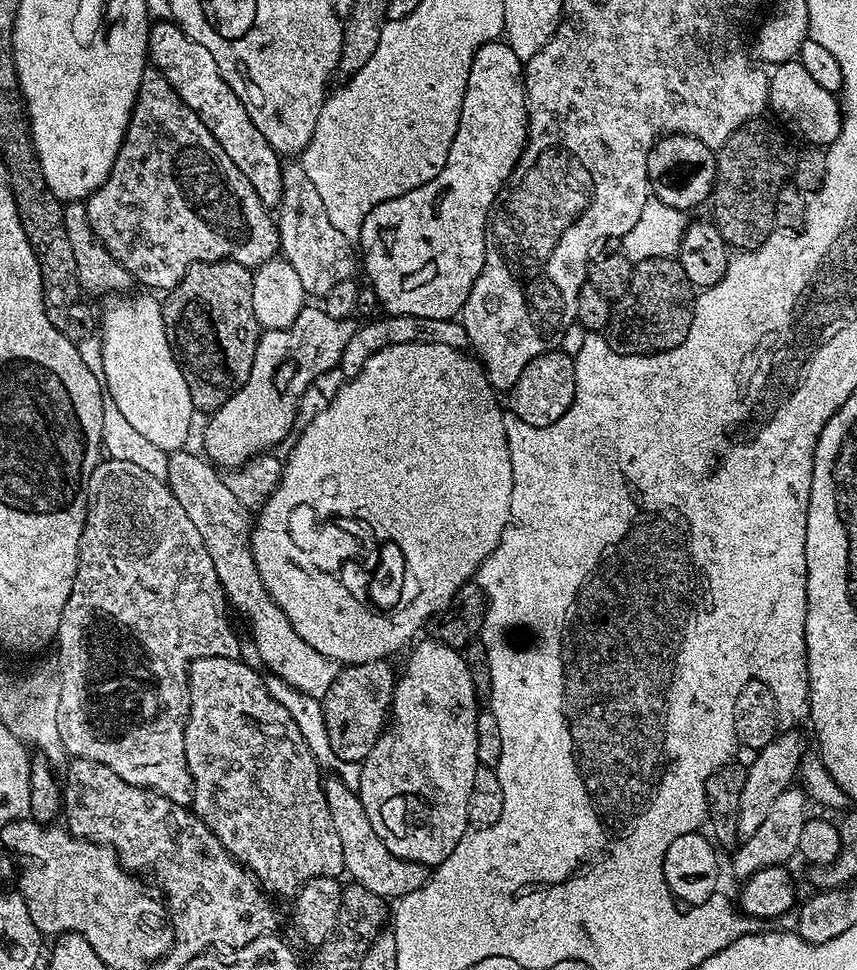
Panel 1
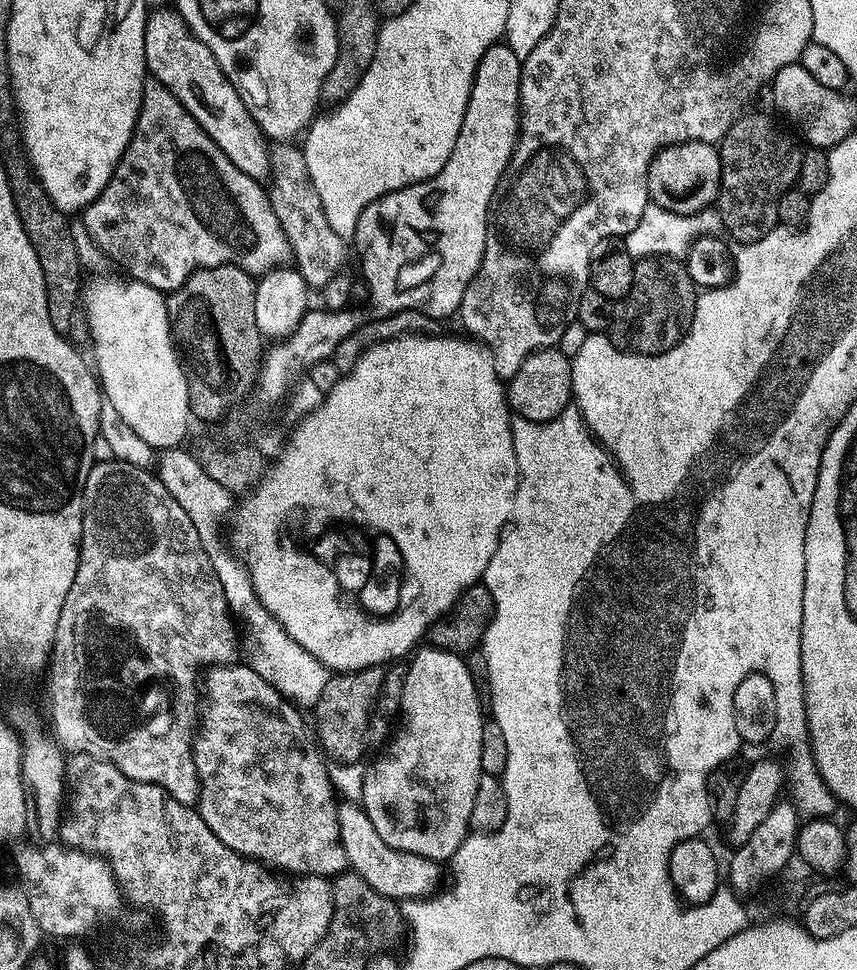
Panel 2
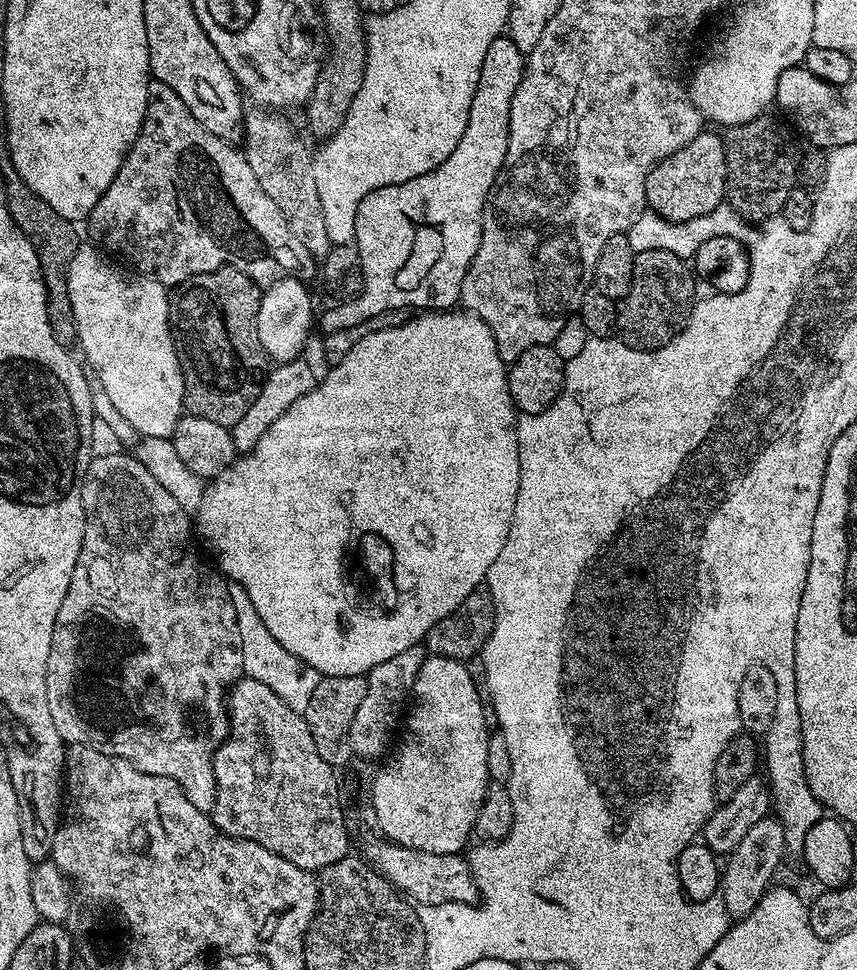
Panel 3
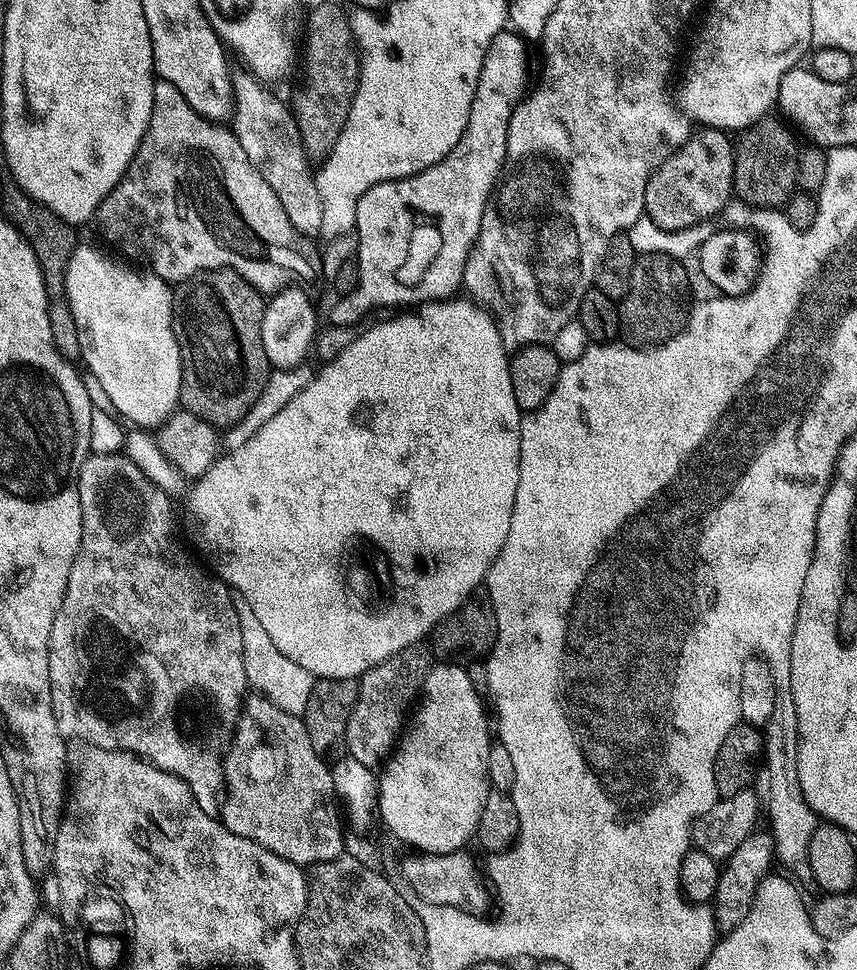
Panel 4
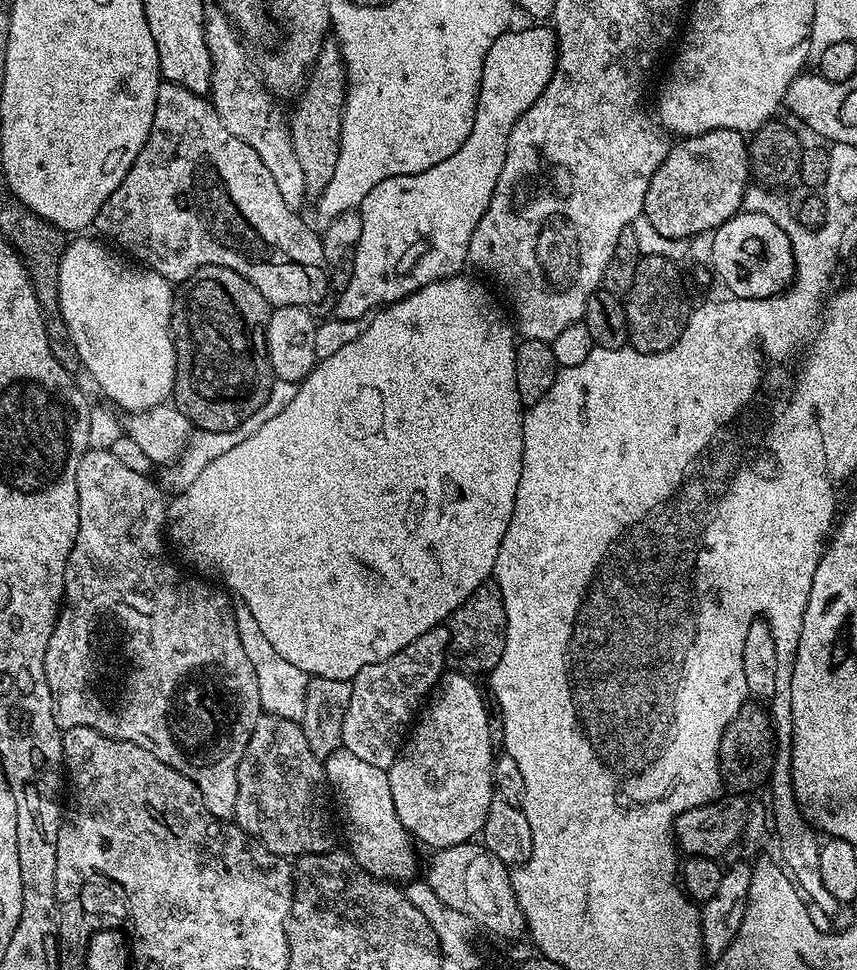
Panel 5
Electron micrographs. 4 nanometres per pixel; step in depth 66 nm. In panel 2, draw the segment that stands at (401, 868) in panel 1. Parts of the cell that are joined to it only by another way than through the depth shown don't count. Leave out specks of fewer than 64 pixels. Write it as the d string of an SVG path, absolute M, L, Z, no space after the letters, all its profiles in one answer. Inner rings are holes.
M359 803L339 805L338 826L342 850L346 850L348 868L366 882L370 882L370 886L374 886L378 894L388 896L397 902L423 900L431 897L441 887L439 886L441 865L430 858L399 852L386 846L386 842L382 842L382 837L378 835L378 830L374 830L374 822L370 822L370 818Z

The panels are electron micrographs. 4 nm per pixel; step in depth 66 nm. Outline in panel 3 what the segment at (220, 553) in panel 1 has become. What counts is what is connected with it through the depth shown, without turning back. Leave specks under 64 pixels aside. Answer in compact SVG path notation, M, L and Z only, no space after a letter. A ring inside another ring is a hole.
M229 583L228 597L234 602L234 614L238 614L238 638L242 638L242 666L244 676L250 680L262 682L262 686L268 686L274 694L290 706L290 710L304 713L306 706L310 706L310 694L314 694L318 674L312 668L307 667L270 630L266 630L266 622L258 618L258 610L254 610L254 602L250 602L250 594L242 590L240 584Z

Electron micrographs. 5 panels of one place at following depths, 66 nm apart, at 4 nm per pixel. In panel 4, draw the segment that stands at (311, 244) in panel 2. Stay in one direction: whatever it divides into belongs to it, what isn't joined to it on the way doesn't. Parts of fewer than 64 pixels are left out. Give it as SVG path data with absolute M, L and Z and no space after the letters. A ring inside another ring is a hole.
M251 74L231 77L232 110L230 130L238 138L242 150L246 150L246 158L254 162L254 166L270 182L270 190L278 194L278 202L282 202L282 210L286 210L286 218L301 234L309 238L320 236L322 226L322 198L318 198L318 186L310 158L304 153L304 143L292 116L291 107L278 100L274 93L267 92L261 81Z

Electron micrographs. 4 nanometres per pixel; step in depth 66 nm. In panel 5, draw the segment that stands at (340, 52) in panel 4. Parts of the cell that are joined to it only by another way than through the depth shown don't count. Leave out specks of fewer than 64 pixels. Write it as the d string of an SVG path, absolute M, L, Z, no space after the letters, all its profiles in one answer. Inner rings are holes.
M335 39L324 41L318 58L312 64L303 88L299 89L300 101L296 104L292 116L290 112L290 131L294 154L298 154L298 163L302 165L302 175L306 178L308 196L319 198L324 195L330 178L338 166L340 153L340 135L342 134L342 114L348 93L348 71L344 68L344 59L340 57L340 46Z

